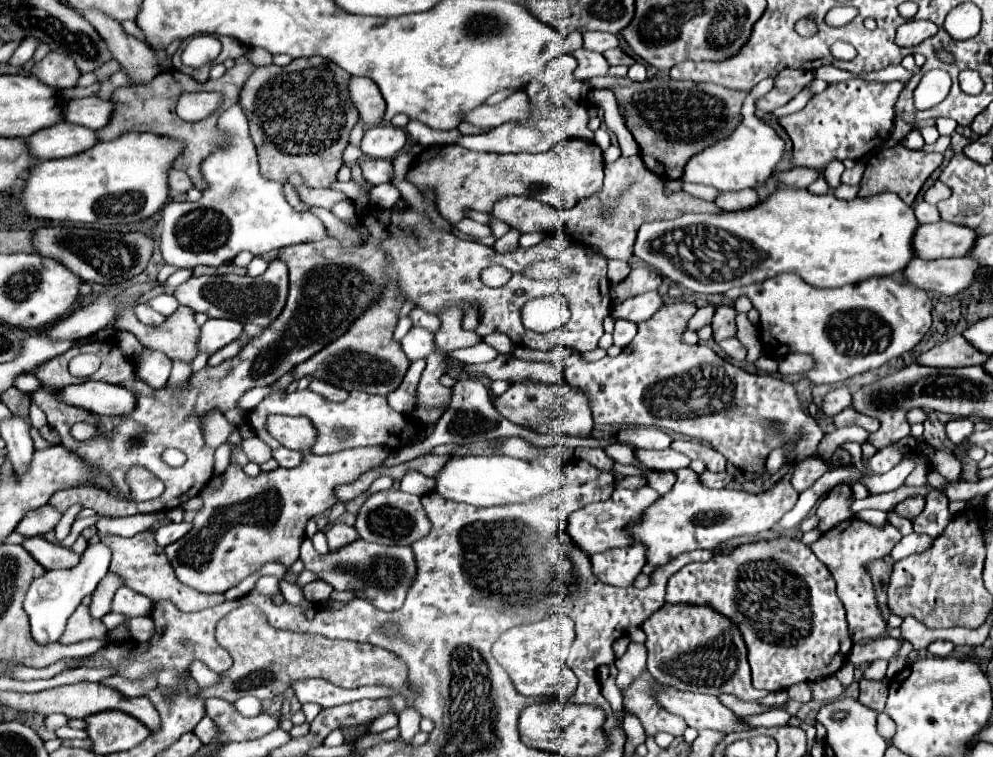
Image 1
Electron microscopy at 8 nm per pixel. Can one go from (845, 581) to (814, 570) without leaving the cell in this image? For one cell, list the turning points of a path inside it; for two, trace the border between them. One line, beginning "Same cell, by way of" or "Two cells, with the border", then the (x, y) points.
Two cells, with the border (810, 547), (816, 558), (826, 565), (826, 568), (830, 570), (830, 574), (834, 577), (836, 592), (844, 605), (849, 624), (850, 638), (854, 644)

